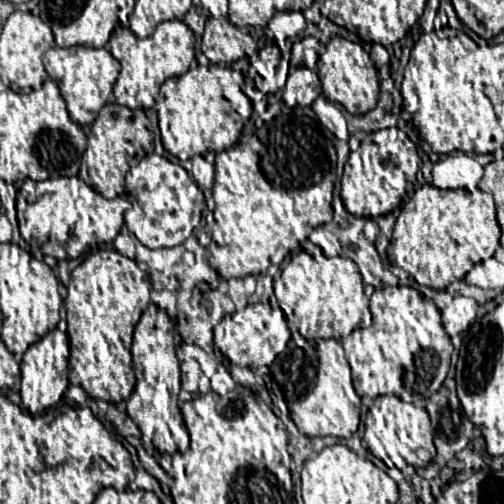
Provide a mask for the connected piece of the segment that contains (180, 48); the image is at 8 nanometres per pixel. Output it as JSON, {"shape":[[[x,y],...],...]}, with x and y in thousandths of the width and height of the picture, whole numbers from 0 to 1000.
{"shape":[[[325,42],[310,54],[302,73],[274,77],[258,58],[234,54],[218,81],[218,105],[238,121],[242,141],[226,169],[228,202],[258,216],[298,216],[310,204],[313,177],[333,153],[349,153],[373,141],[385,117],[385,65],[365,42]]]}

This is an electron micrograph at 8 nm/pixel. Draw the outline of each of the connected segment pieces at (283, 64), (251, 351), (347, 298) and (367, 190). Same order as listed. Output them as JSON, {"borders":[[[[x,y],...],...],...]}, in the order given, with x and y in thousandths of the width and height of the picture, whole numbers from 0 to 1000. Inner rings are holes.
{"borders":[[[[550,87],[528,89],[514,99],[512,117],[498,125],[508,175],[524,187],[544,185],[565,171],[573,147],[573,121],[579,87],[573,99],[558,99]]],[[[508,579],[502,591],[500,595],[496,591],[492,605],[514,601],[514,613],[488,613],[486,609],[482,615],[466,617],[460,623],[452,623],[448,617],[448,623],[433,635],[437,641],[421,641],[425,643],[423,694],[431,688],[437,692],[437,696],[425,696],[431,718],[448,728],[468,764],[476,762],[486,768],[506,756],[506,764],[500,764],[498,772],[508,774],[526,766],[524,746],[534,740],[536,720],[548,712],[548,704],[567,692],[567,681],[575,677],[575,657],[571,657],[571,649],[563,641],[560,621],[544,621],[562,619],[546,583],[540,585],[538,581],[534,597],[526,599],[514,599],[514,593],[508,599]],[[440,700],[460,718],[448,720],[452,712],[446,712],[448,708]],[[500,738],[506,748],[502,748]]],[[[599,494],[579,518],[560,534],[560,558],[575,581],[591,589],[583,625],[591,629],[591,657],[607,673],[639,669],[687,669],[710,649],[734,645],[732,589],[718,573],[718,546],[702,518],[687,510],[643,510],[635,494]]],[[[786,252],[754,256],[734,268],[734,292],[710,292],[694,304],[694,315],[683,331],[679,347],[679,399],[683,411],[706,427],[742,435],[750,427],[766,427],[778,415],[796,409],[808,385],[808,359],[825,359],[833,337],[835,315],[825,288],[810,270]]]]}

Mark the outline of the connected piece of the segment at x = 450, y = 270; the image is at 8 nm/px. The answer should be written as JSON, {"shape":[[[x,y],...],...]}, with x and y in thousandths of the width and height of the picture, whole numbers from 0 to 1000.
{"shape":[[[837,367],[821,383],[821,391],[798,411],[798,423],[782,446],[782,466],[774,476],[768,504],[774,518],[794,534],[802,534],[810,546],[817,546],[829,565],[877,577],[893,562],[917,554],[937,534],[940,522],[956,518],[964,506],[976,510],[988,486],[992,486],[992,446],[984,438],[980,395],[972,383],[960,379],[935,383],[925,375],[877,379],[861,367]]]}

